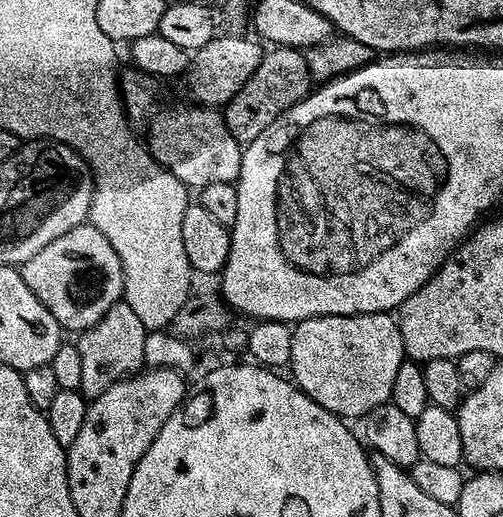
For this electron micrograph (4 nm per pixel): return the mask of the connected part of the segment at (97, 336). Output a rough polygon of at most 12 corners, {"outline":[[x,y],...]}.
{"outline":[[124,299],[80,330],[86,399],[141,372],[150,334]]}

